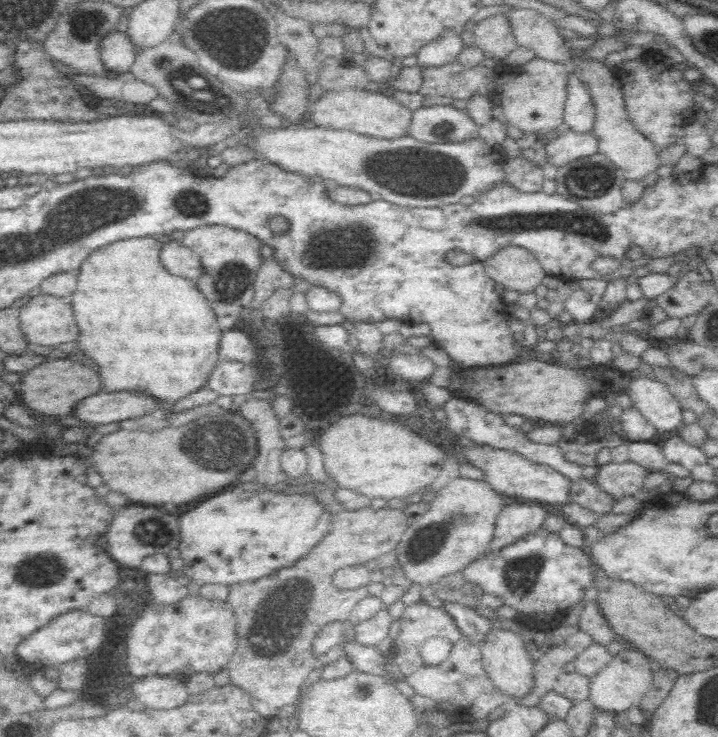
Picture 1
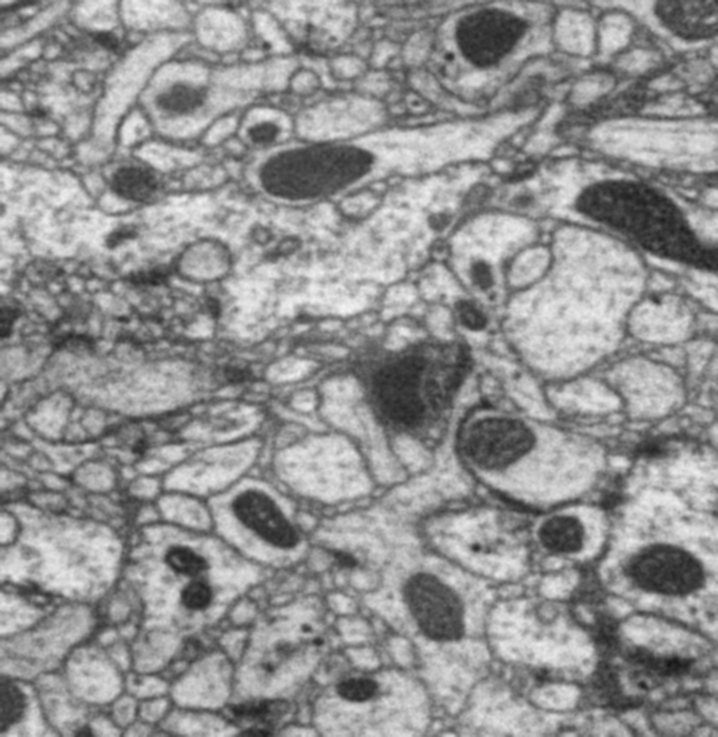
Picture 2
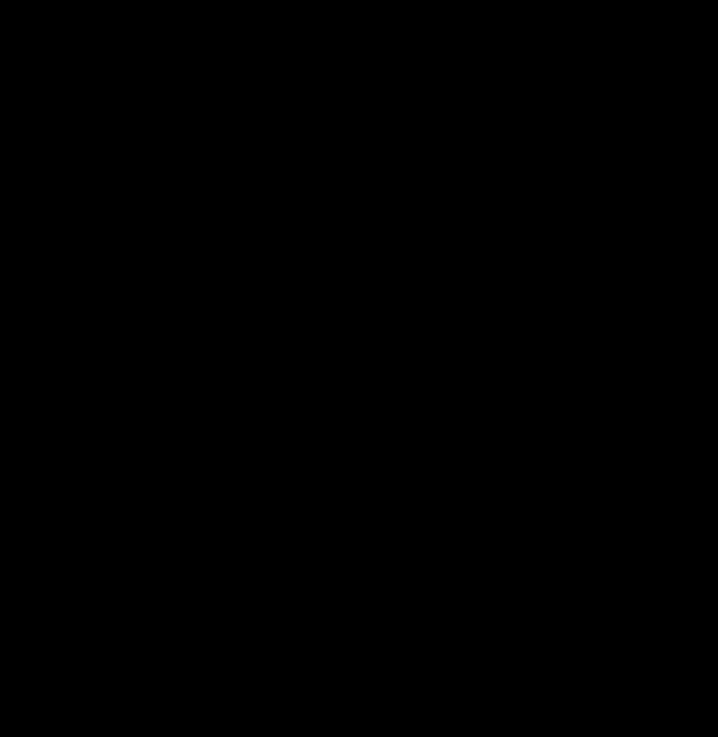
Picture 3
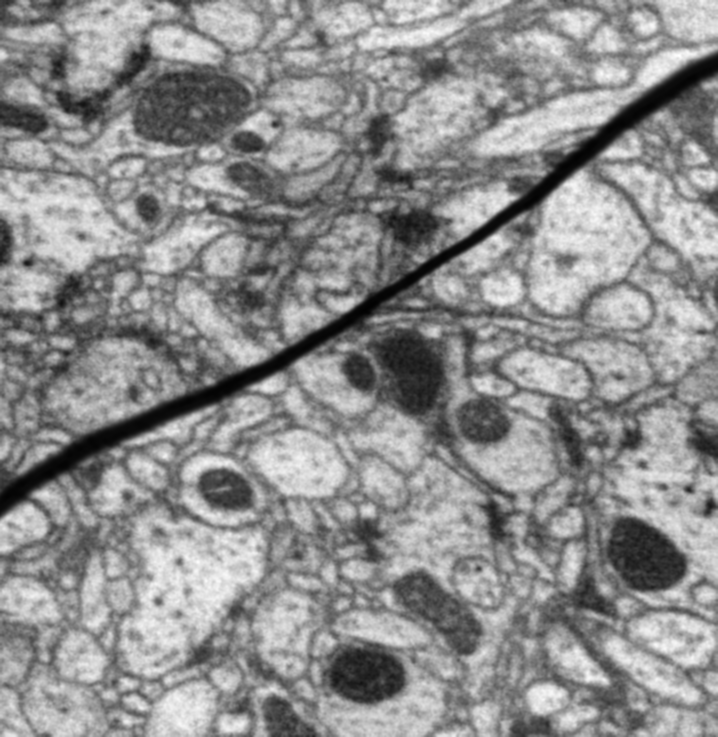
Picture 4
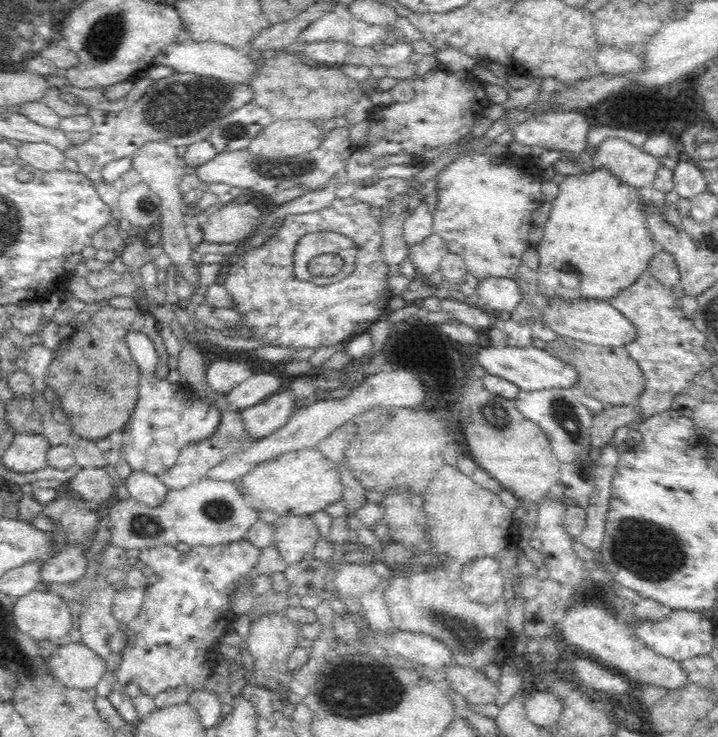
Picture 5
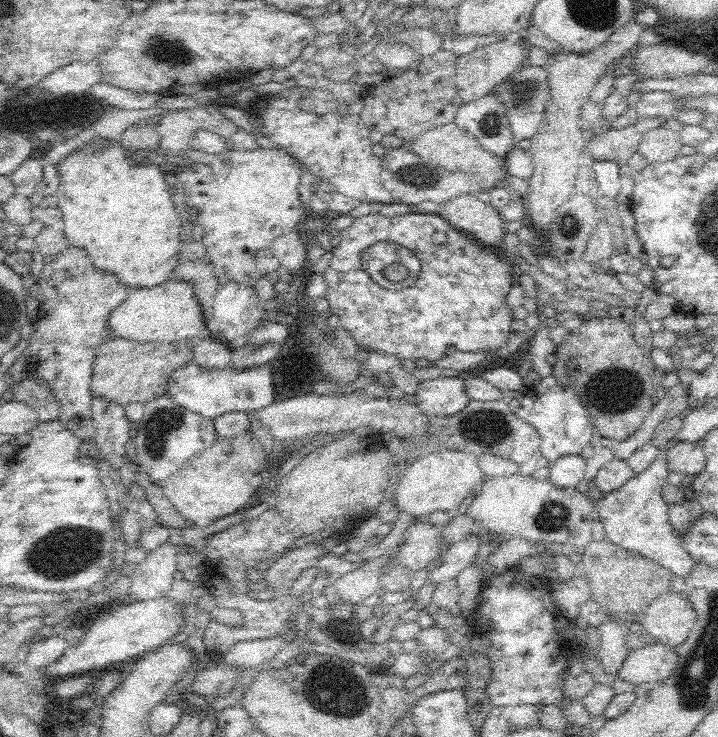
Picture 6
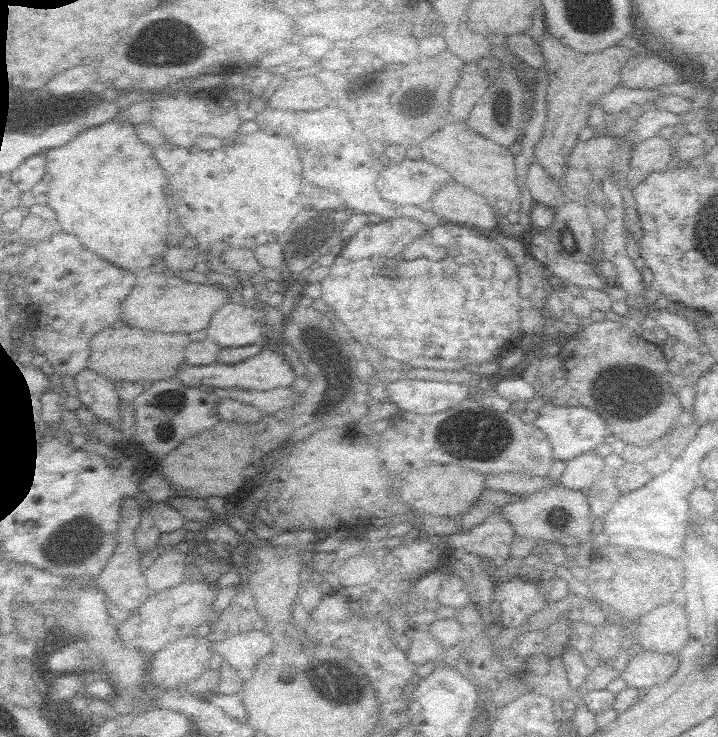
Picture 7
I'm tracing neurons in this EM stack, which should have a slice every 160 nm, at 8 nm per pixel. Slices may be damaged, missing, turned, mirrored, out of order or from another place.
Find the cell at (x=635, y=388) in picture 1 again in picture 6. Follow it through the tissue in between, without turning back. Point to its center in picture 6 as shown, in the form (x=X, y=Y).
(x=688, y=460)

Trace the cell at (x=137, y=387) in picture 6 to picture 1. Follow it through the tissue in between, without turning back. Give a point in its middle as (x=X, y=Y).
(x=53, y=390)

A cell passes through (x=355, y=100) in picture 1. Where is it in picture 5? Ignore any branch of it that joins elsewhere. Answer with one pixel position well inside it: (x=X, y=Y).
(x=291, y=138)

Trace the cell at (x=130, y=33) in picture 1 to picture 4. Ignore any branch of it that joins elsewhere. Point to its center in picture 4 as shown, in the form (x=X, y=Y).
(x=608, y=72)

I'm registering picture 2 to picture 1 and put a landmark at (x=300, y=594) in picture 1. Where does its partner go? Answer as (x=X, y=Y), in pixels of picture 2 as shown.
(x=417, y=594)

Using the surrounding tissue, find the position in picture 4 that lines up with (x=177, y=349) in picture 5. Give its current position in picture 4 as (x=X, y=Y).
(x=188, y=377)

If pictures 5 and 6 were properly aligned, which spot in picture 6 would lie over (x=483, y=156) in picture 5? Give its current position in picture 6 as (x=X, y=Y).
(x=246, y=160)

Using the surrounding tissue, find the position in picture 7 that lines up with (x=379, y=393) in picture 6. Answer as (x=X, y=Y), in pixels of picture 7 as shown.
(x=370, y=394)

